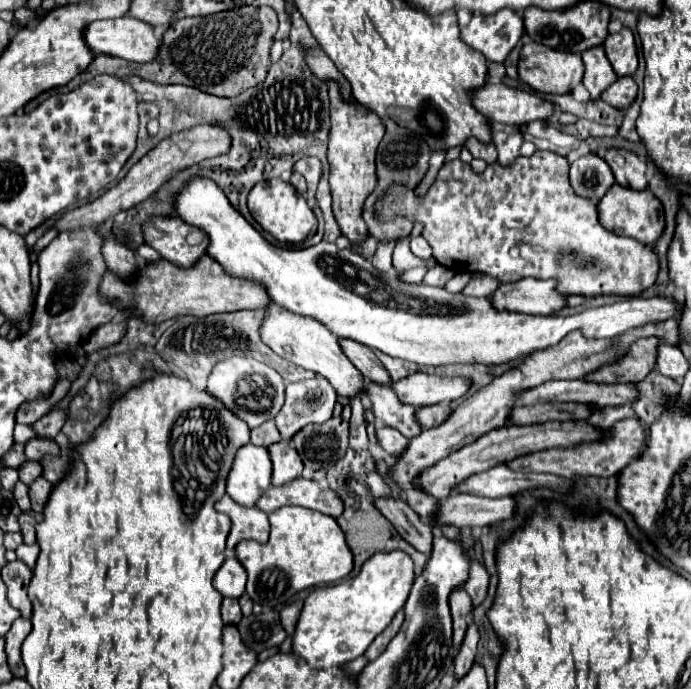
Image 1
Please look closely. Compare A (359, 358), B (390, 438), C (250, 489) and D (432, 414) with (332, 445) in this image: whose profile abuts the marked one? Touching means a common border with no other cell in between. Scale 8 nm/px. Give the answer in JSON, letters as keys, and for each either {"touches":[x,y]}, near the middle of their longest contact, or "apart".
{"A":"apart","B":"apart","C":"apart","D":"apart"}

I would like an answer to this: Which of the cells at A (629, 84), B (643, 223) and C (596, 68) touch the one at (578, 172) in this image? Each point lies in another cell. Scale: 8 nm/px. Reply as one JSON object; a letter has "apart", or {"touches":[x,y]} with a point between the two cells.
{"A":"apart","B":{"touches":[605,193]},"C":"apart"}

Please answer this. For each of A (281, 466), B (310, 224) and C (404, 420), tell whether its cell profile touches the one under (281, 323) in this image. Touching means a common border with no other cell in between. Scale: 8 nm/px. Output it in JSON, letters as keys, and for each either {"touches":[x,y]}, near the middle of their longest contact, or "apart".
{"A":"apart","B":"apart","C":{"touches":[363,386]}}

